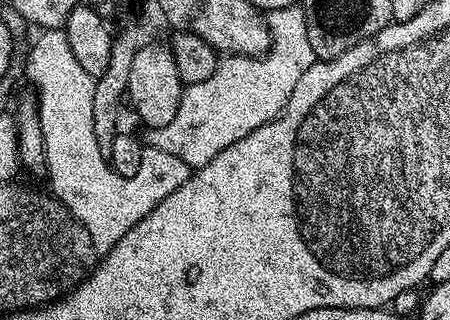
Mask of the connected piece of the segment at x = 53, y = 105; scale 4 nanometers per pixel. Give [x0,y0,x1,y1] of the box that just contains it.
[26,28,192,255]

